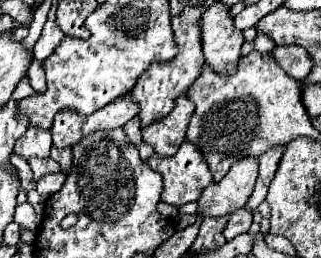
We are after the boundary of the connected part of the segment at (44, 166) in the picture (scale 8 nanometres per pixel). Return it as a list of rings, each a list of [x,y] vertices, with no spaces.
[[[32,157],[28,161],[30,169],[32,169],[32,175],[34,175],[34,181],[38,181],[40,177],[48,175],[48,173],[58,173],[60,171],[60,165],[54,161],[54,159],[38,159],[38,157]]]

